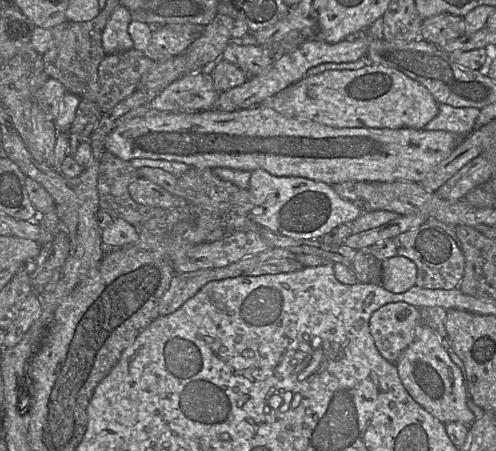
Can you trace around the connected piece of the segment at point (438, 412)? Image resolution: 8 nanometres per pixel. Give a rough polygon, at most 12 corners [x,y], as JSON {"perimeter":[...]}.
{"perimeter":[[429,326],[395,366],[443,424],[470,426],[462,372]]}

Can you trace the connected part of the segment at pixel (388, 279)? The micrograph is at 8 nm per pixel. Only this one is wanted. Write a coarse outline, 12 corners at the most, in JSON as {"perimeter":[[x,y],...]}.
{"perimeter":[[396,255],[381,262],[381,285],[392,293],[415,286],[416,264]]}

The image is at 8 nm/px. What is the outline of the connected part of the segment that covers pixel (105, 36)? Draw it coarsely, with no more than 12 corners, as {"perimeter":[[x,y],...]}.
{"perimeter":[[121,4],[102,32],[106,55],[132,50],[131,12]]}

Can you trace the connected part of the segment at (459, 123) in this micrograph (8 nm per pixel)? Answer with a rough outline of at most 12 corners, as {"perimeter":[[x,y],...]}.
{"perimeter":[[438,105],[425,130],[460,140],[474,129],[480,110]]}

